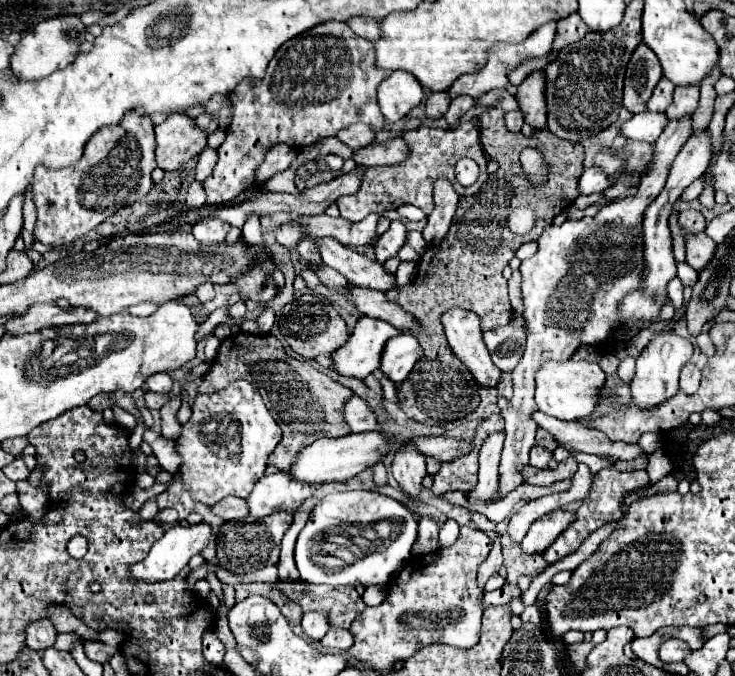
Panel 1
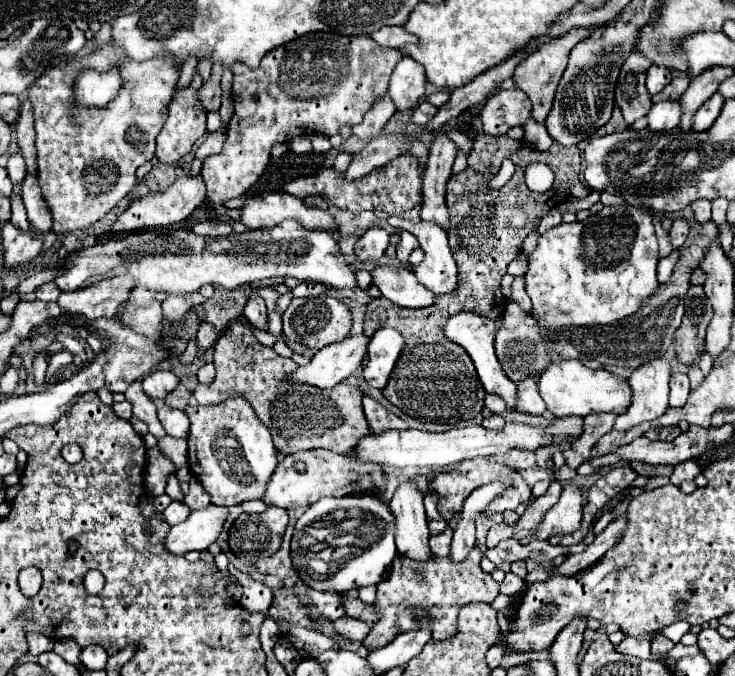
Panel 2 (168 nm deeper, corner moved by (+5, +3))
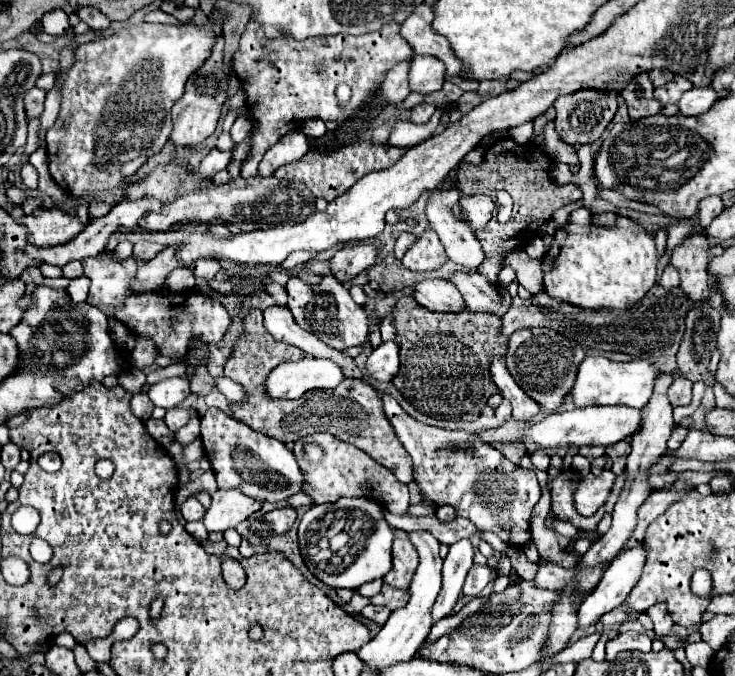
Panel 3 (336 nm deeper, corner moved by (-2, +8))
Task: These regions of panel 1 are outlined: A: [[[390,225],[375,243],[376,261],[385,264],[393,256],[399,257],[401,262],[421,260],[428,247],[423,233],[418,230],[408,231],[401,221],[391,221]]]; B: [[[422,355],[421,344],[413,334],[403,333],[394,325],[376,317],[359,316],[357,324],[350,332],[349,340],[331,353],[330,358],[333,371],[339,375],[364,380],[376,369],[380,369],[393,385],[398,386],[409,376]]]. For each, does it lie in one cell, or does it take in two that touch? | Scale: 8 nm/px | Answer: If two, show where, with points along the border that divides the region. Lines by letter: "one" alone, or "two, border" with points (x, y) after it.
A: two, border (408, 231), (404, 243), (398, 249), (396, 255)
B: two, border (402, 332), (389, 338), (384, 343), (380, 353), (380, 368)

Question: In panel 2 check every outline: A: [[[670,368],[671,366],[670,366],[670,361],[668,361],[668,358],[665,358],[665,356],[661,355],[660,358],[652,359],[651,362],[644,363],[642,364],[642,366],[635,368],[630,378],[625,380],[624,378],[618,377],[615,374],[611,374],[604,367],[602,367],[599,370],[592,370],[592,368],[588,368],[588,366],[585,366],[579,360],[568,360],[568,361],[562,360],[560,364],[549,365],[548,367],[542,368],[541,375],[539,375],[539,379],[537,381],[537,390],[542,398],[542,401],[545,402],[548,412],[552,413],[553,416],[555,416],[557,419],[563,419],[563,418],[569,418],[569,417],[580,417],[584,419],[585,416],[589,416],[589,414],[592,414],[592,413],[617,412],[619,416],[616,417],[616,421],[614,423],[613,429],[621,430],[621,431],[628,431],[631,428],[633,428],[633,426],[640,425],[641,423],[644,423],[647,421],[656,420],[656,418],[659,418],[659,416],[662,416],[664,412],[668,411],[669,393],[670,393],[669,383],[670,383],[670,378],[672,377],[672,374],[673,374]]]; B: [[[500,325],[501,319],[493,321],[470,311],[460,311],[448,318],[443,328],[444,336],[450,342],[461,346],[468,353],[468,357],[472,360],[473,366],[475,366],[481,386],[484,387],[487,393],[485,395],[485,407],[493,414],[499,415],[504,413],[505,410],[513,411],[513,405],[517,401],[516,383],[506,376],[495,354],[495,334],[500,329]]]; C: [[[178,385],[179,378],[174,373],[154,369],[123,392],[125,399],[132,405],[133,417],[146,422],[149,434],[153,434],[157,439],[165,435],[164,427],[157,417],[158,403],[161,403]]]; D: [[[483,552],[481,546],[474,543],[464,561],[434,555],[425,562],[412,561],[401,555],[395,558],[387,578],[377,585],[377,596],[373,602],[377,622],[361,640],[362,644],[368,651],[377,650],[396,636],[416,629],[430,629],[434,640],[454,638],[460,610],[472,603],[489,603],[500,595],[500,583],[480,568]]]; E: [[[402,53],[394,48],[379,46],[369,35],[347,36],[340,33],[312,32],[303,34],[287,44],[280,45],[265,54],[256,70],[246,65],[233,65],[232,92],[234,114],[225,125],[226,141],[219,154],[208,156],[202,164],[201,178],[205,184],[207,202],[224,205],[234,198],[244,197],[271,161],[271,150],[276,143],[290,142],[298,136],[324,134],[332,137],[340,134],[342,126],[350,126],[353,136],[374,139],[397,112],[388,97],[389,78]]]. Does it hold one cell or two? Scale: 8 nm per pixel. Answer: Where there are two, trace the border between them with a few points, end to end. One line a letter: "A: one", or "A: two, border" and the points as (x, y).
A: two, border (627, 380), (630, 389), (630, 402), (619, 415)
B: two, border (487, 393), (496, 393), (505, 402), (507, 409)
C: two, border (141, 381), (143, 391), (158, 402)
D: one
E: two, border (386, 94), (371, 107), (361, 121), (350, 126)

